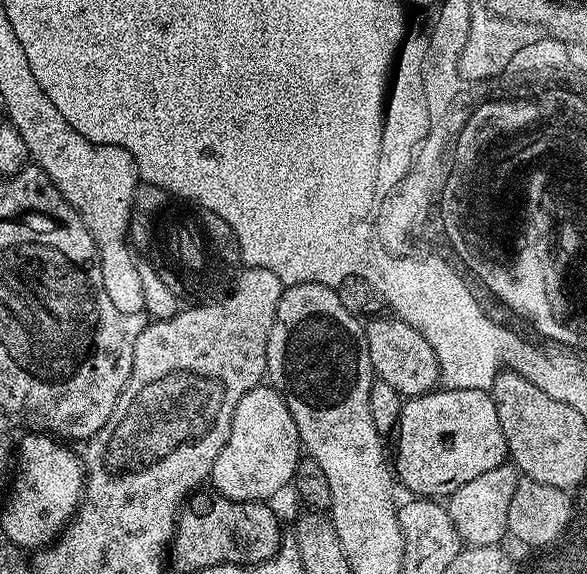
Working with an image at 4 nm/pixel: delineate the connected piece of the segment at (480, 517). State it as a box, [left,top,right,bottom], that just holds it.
[446,462,518,548]

